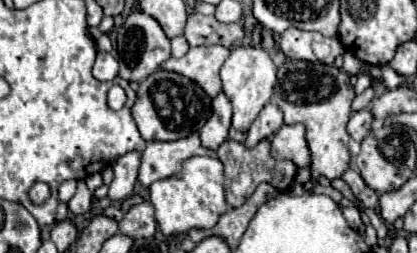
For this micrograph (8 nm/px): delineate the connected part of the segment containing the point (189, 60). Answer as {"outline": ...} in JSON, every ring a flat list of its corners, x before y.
{"outline":[[197,46,191,48,183,58,169,58,161,64,161,70,177,72,197,82,211,98,221,92,219,68,229,56,229,48,223,46]]}

